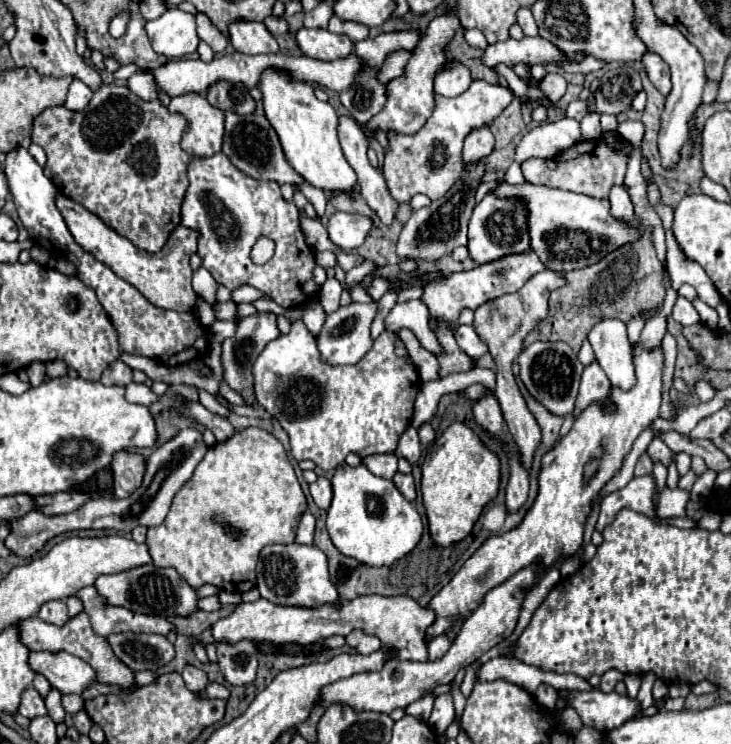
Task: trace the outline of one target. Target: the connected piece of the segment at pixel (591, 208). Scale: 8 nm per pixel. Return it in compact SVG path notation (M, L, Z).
M498 179L498 187L490 193L500 199L524 201L524 209L528 213L530 245L538 253L540 261L554 271L574 271L594 265L610 251L638 237L638 231L632 225L624 225L610 215L610 203L602 199L592 199L580 193L544 185L532 185L528 181L510 185L504 179Z

